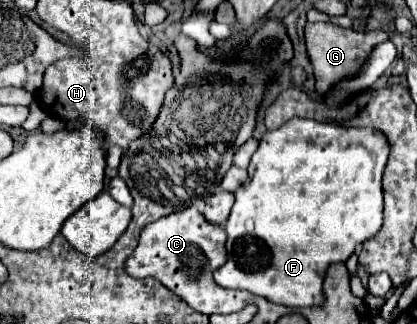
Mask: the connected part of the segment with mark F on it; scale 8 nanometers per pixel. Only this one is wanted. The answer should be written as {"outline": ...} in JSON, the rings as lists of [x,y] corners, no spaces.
{"outline":[[[294,118],[280,126],[278,130],[270,130],[262,136],[258,150],[254,152],[248,172],[254,172],[252,178],[242,184],[242,188],[236,190],[236,202],[232,206],[232,214],[226,224],[228,240],[226,240],[226,250],[228,250],[228,260],[224,266],[220,266],[214,272],[214,280],[232,290],[246,290],[256,296],[264,296],[272,304],[282,304],[282,306],[296,306],[296,308],[310,308],[310,306],[320,306],[324,302],[324,276],[326,268],[334,262],[346,262],[358,246],[362,246],[366,240],[372,240],[382,224],[384,224],[384,198],[382,198],[382,174],[386,168],[386,160],[390,154],[390,144],[386,144],[386,136],[374,128],[344,127],[334,126],[334,124],[324,124],[308,118]]]}

